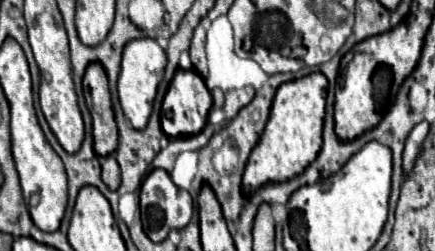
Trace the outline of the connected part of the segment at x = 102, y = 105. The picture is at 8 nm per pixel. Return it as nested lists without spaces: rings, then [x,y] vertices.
[[[91,63],[83,77],[83,93],[93,115],[93,137],[97,155],[107,157],[117,149],[117,123],[107,87],[107,73],[101,63]]]

